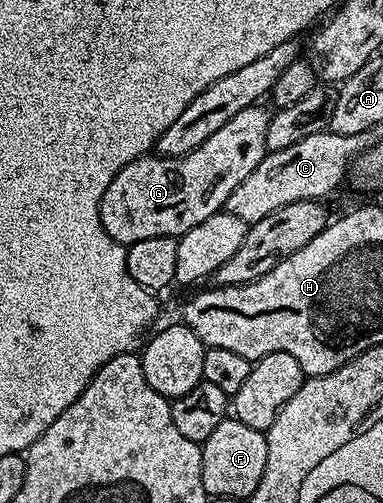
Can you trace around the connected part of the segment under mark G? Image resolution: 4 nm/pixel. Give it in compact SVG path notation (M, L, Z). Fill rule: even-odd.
M261 103L248 106L248 110L240 110L236 118L231 118L225 126L220 126L208 142L196 146L183 156L160 156L157 154L147 154L138 160L133 160L116 178L112 178L112 186L104 190L104 198L100 206L100 218L104 230L108 230L116 243L129 246L136 242L144 242L144 238L160 238L161 236L180 237L192 226L200 226L204 218L212 218L212 214L223 211L228 202L228 194L260 166L260 162L266 157L266 143L268 142L268 122L272 115L269 107Z

